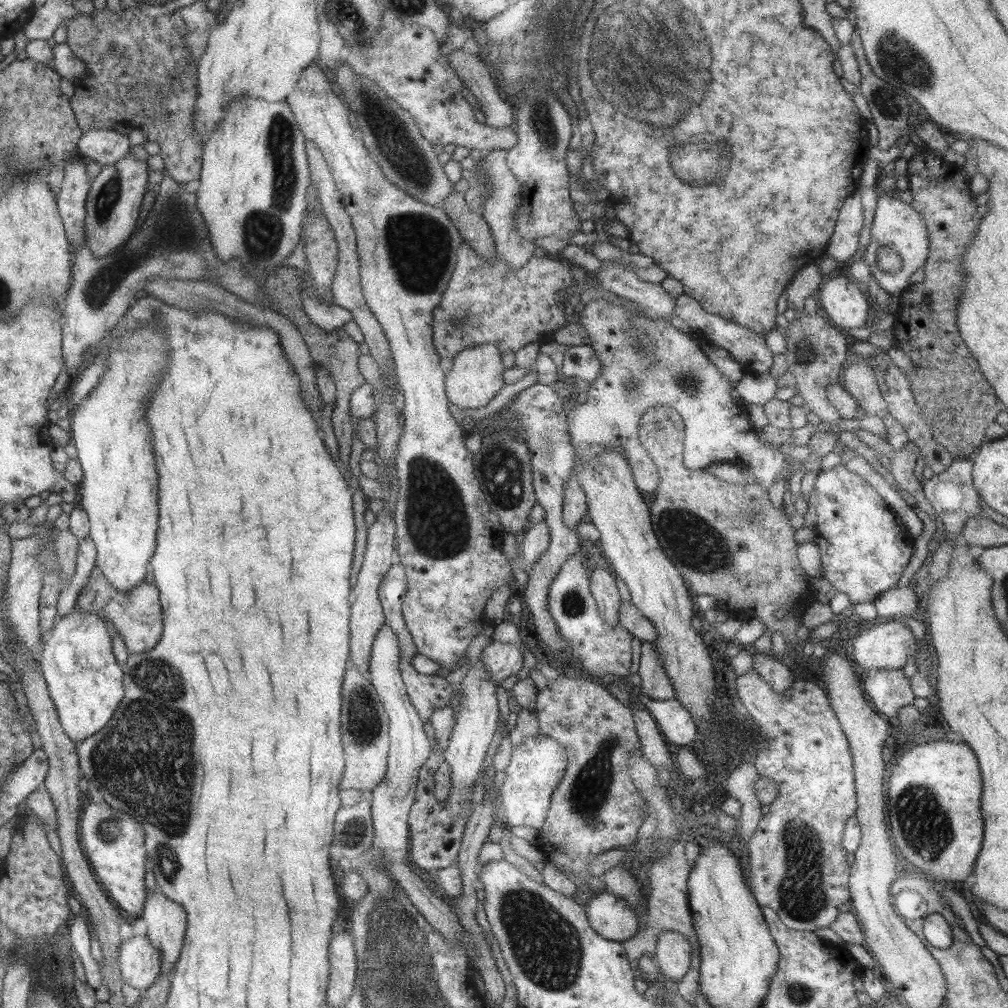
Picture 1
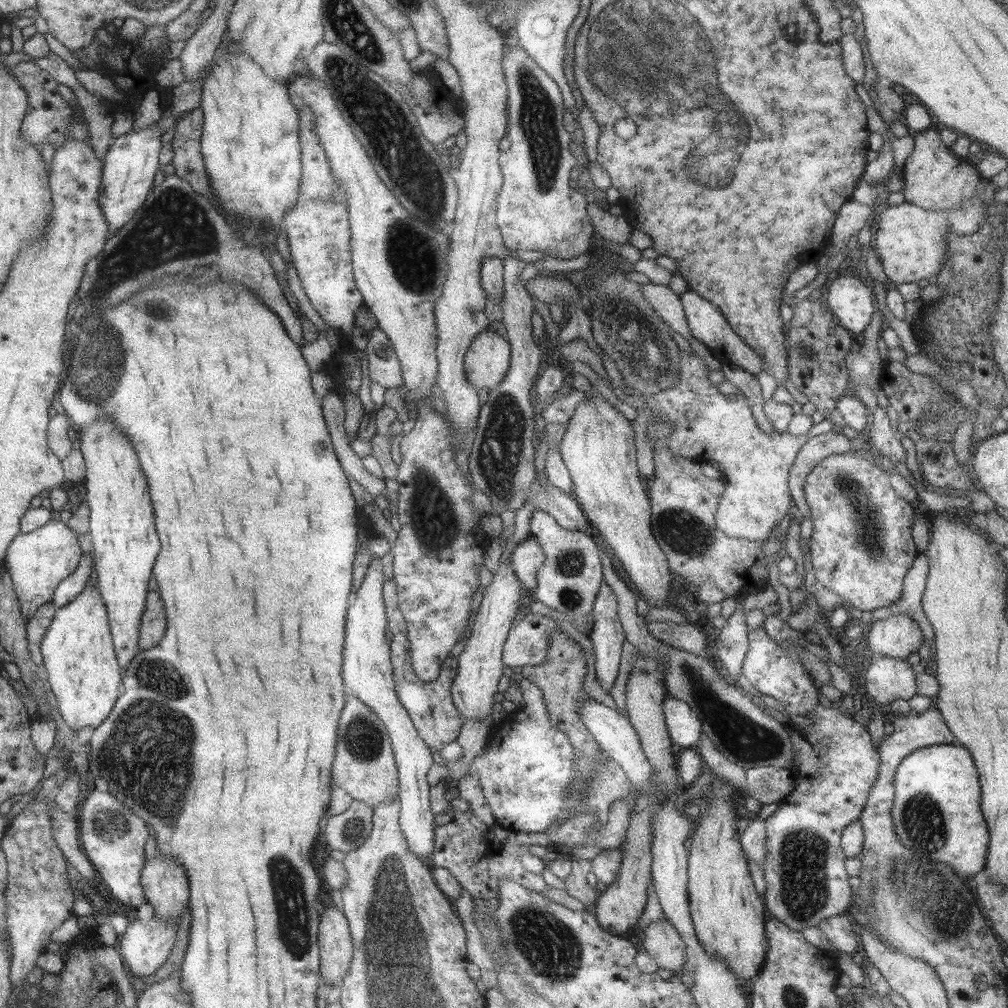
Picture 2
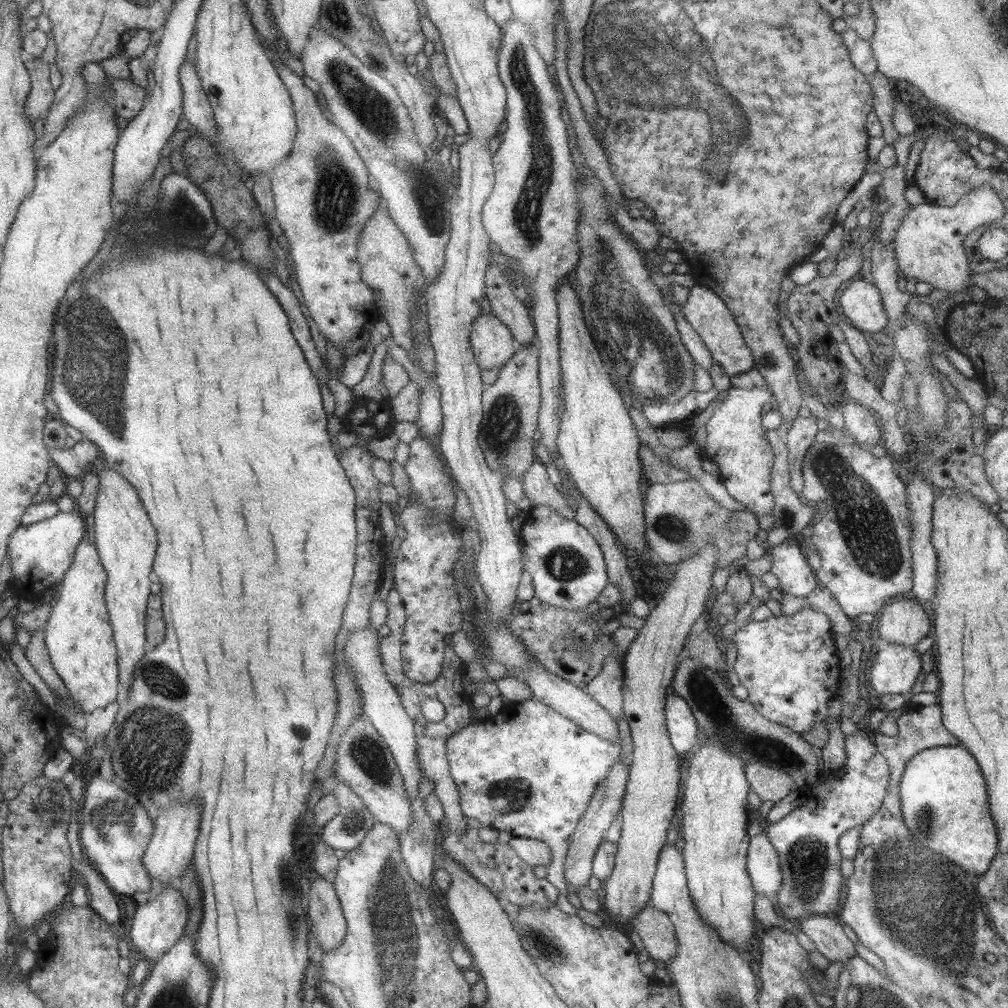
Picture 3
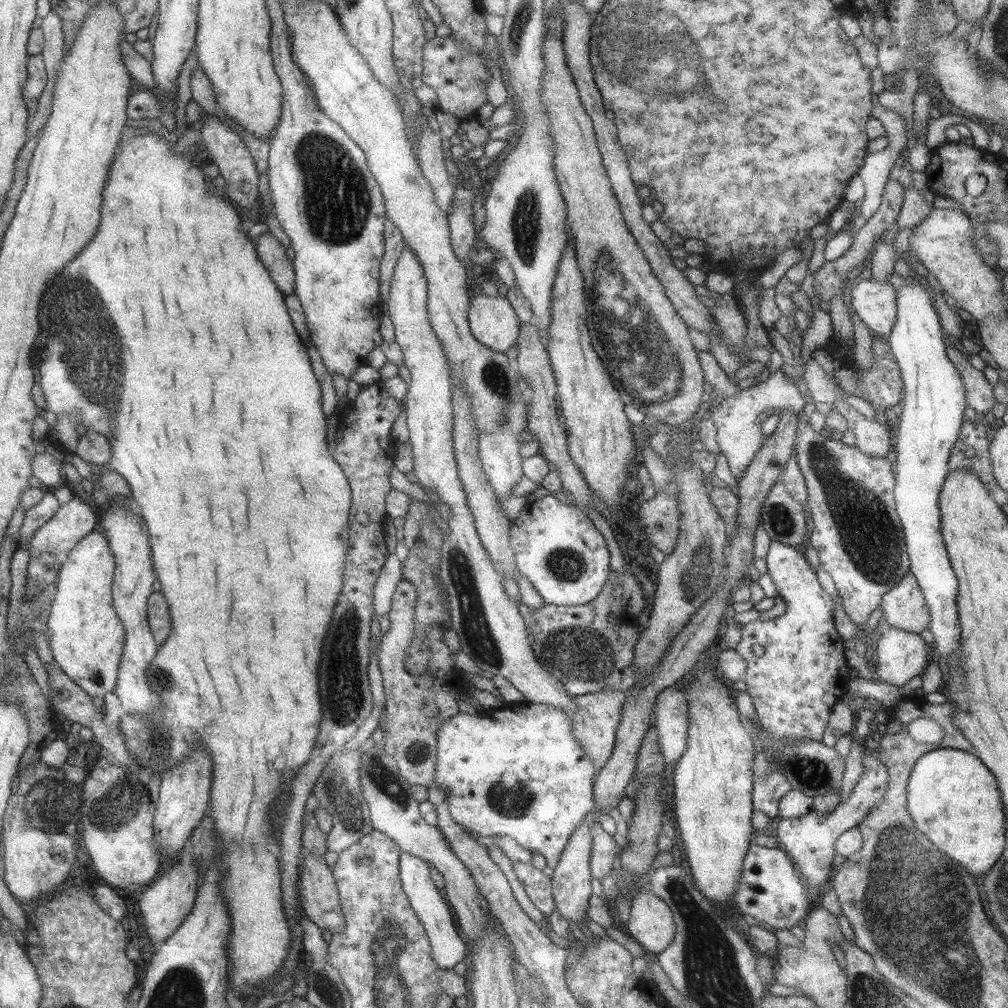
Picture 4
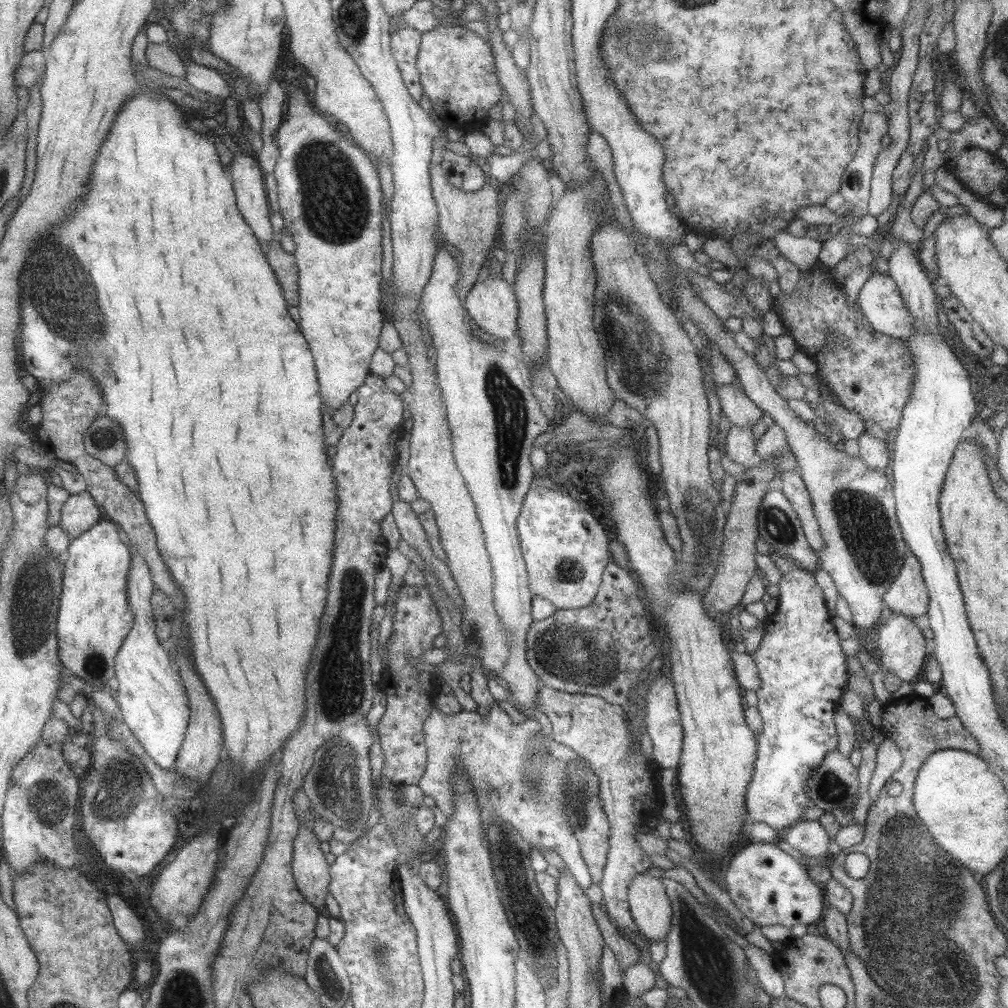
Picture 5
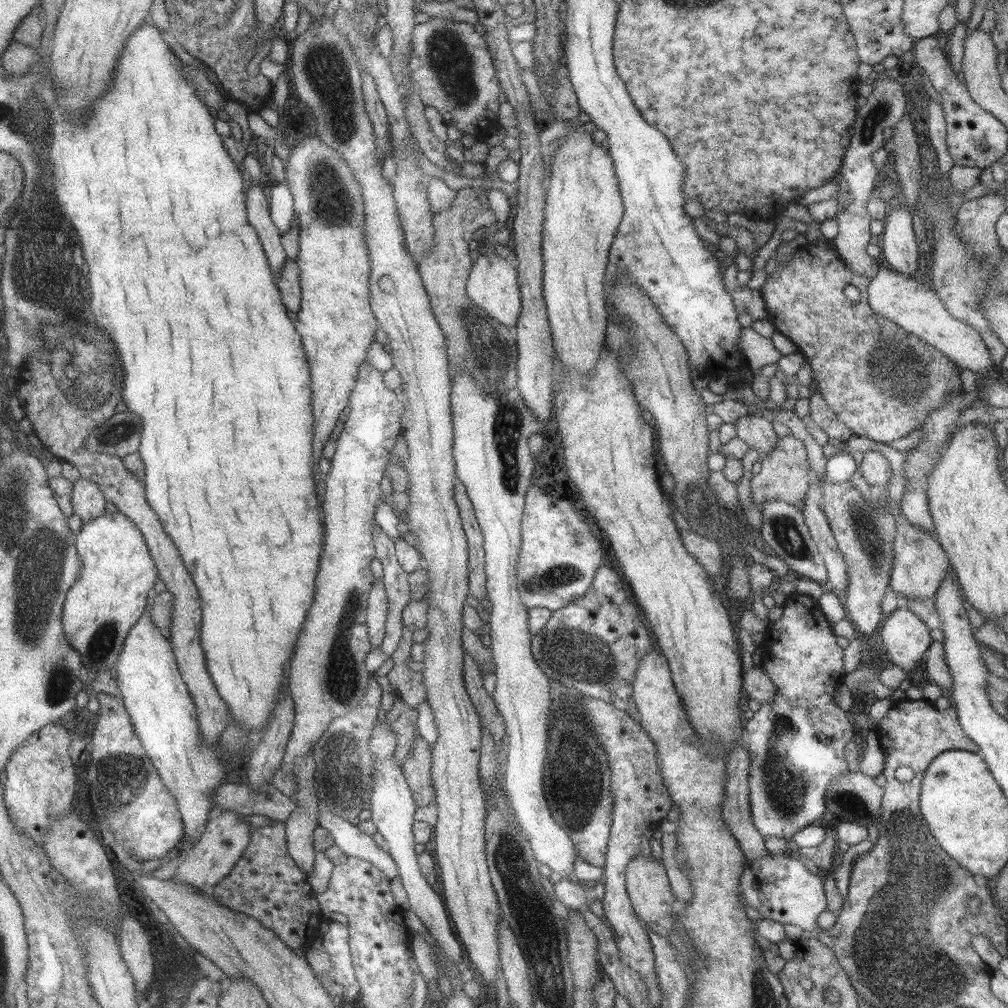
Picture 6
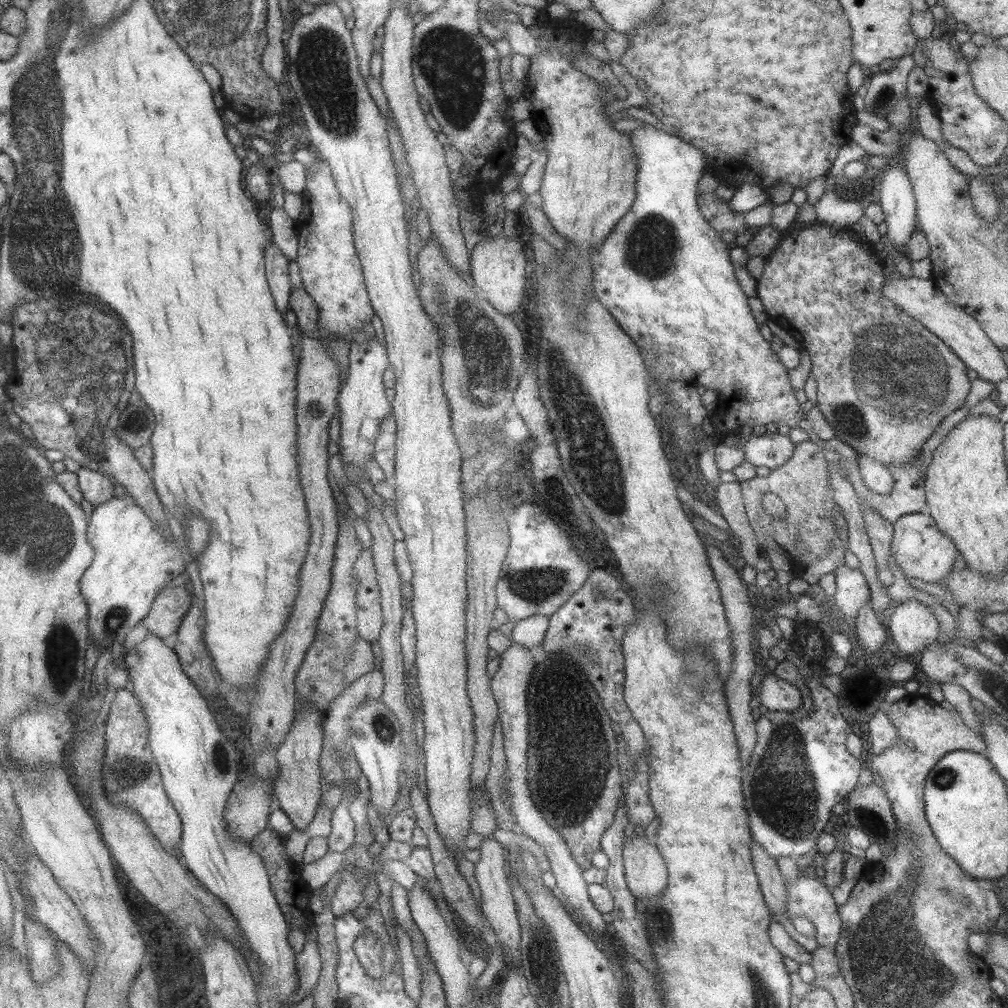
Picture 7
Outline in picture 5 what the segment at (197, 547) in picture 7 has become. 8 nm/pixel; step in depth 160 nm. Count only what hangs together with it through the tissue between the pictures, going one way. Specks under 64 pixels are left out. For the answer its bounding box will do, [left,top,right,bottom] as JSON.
[56,518,133,689]

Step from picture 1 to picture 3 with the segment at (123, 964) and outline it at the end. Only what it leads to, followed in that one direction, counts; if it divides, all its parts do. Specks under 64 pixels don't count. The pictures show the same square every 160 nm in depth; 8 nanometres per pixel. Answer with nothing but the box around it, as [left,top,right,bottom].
[129,885,187,961]

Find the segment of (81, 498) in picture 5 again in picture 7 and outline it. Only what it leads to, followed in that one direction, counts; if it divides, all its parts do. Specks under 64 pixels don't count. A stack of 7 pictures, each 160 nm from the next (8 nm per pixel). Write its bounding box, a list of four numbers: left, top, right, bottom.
[75,467,118,508]

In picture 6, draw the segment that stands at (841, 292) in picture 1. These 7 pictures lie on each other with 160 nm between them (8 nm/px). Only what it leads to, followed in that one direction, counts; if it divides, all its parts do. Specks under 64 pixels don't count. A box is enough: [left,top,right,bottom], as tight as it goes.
[865,265,993,374]

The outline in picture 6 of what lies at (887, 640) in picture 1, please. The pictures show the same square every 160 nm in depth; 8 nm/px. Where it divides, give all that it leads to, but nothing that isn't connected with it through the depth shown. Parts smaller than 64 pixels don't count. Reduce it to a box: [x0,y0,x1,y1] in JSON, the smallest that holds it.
[888,514,950,601]

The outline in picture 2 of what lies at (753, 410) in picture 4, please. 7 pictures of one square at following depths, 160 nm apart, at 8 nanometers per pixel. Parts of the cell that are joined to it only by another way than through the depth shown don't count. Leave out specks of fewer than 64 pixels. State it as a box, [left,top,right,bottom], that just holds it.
[624,350,834,540]

